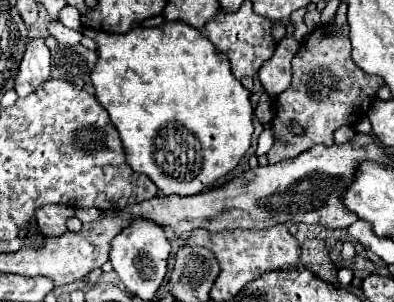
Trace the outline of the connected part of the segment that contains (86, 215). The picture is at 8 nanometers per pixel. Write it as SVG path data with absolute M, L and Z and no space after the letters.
M76 209L76 217L78 217L82 223L98 221L98 219L102 219L102 215L104 215L102 209Z

